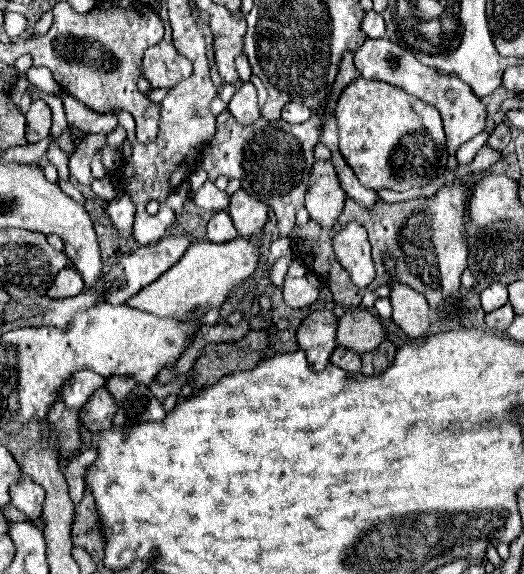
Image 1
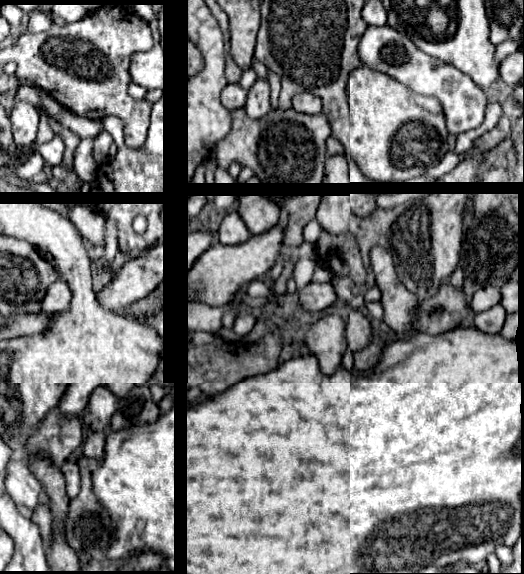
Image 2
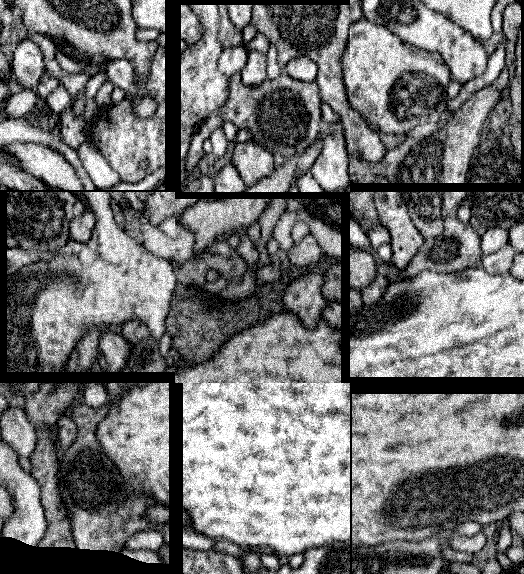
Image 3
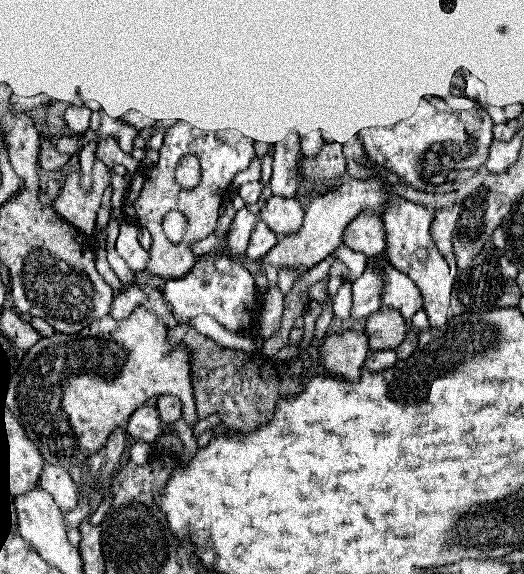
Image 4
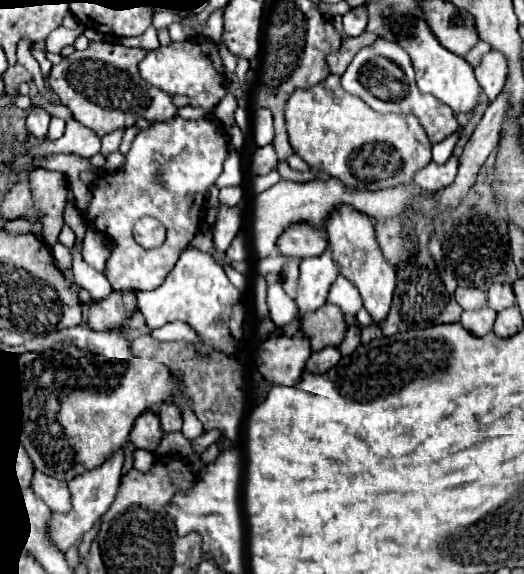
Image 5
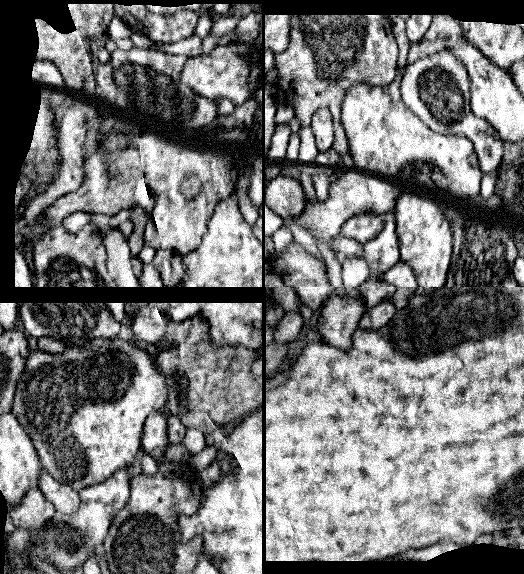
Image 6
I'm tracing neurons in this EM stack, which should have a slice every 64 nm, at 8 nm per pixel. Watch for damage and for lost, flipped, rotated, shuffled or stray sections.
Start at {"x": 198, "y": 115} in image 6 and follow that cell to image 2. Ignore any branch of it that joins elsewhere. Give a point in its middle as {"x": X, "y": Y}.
{"x": 84, "y": 66}

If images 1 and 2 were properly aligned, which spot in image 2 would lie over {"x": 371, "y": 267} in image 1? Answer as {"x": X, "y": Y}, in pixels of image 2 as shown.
{"x": 364, "y": 269}

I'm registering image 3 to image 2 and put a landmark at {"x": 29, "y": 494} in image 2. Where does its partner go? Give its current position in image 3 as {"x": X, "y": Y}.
{"x": 28, "y": 448}

